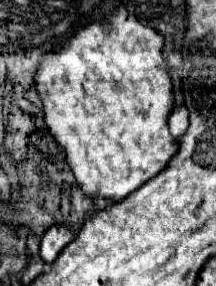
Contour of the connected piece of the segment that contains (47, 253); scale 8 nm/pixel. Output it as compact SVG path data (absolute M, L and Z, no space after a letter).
M53 225L45 231L45 235L41 237L41 259L47 263L53 263L57 259L57 255L61 253L61 249L65 245L69 245L75 239L73 231L63 227L63 225Z

